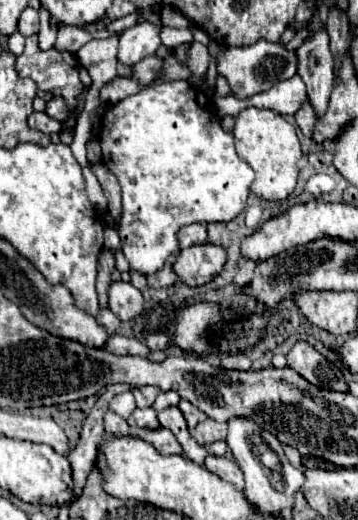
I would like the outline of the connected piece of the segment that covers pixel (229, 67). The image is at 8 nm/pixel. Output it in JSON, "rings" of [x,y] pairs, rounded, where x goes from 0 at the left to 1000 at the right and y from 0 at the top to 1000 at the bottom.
{"rings":[[[723,77],[701,88],[673,88],[673,92],[612,92],[606,104],[606,142],[617,142],[640,165],[645,165],[645,181],[668,192],[701,188],[712,181],[746,177],[751,165],[763,165],[779,154],[813,150],[830,142],[830,112],[824,100],[807,100],[785,81],[757,85],[746,77]]]}

